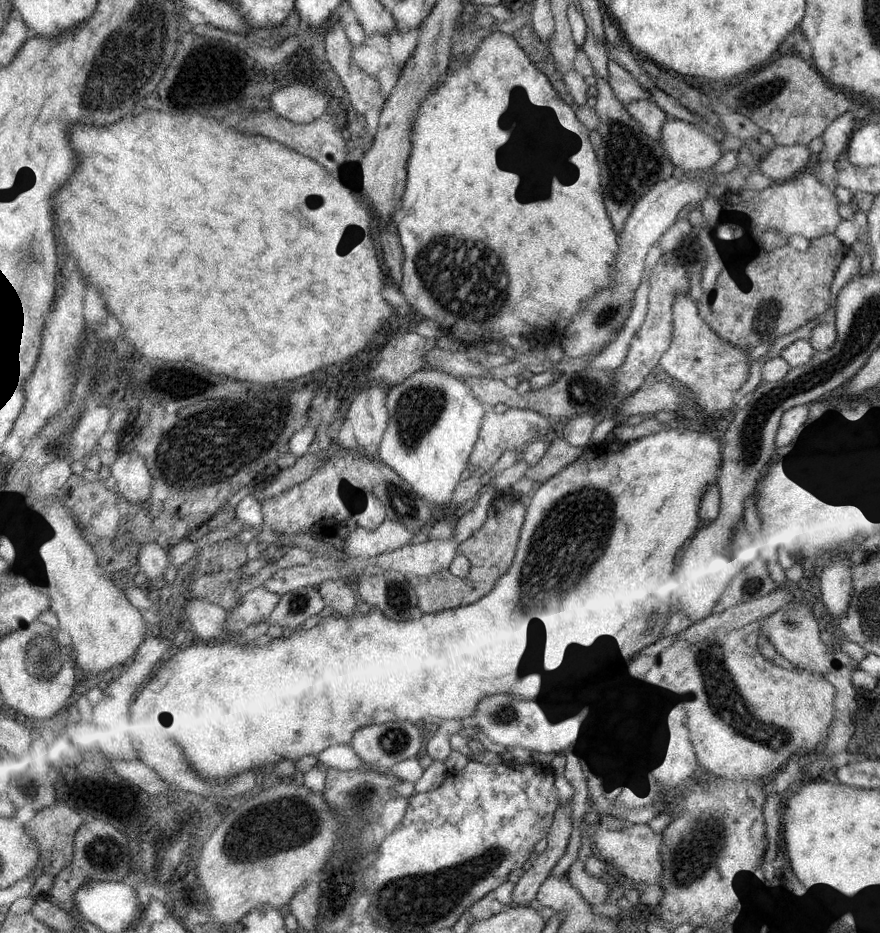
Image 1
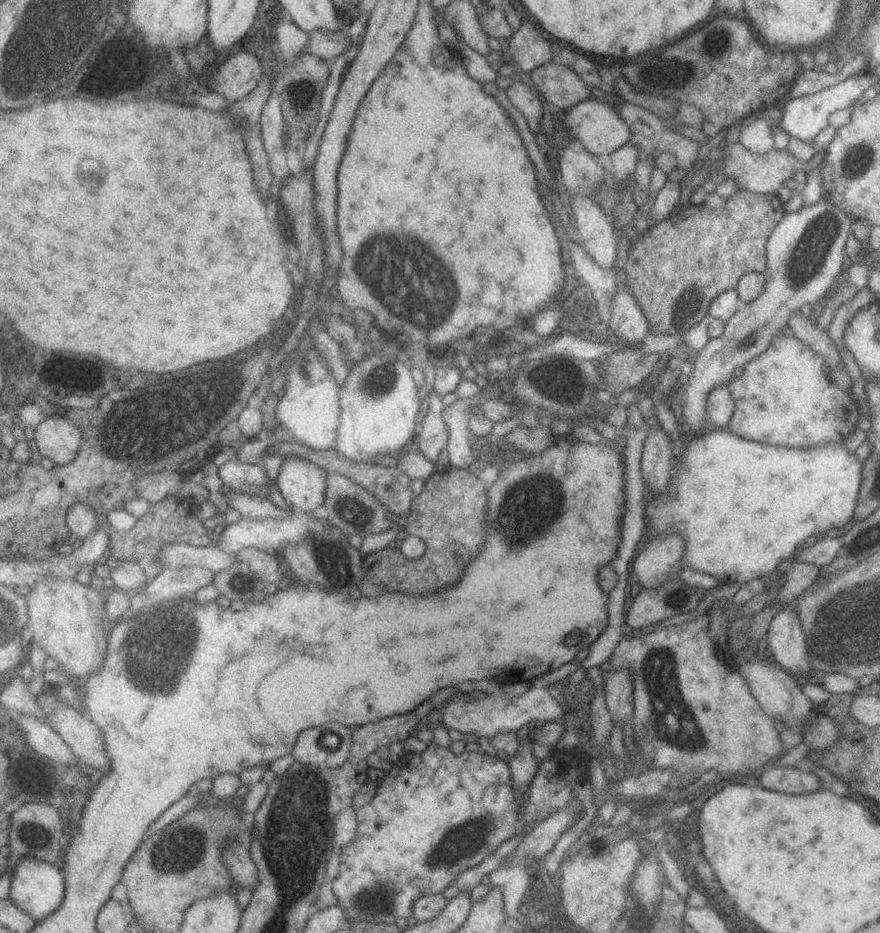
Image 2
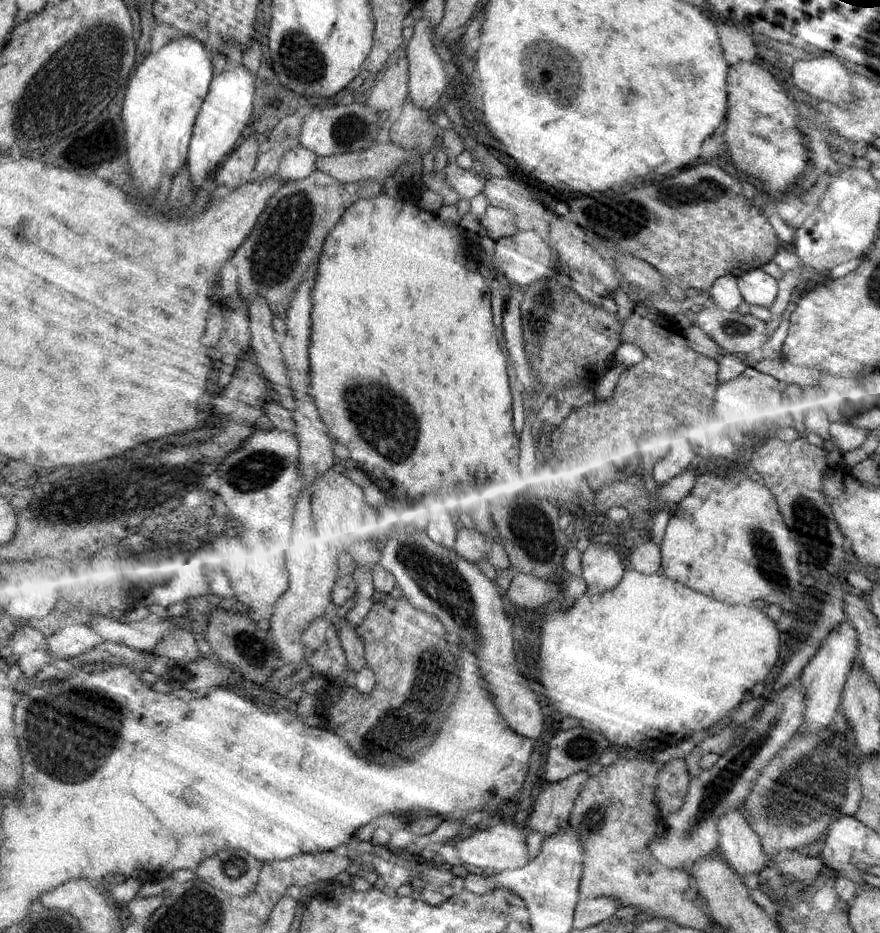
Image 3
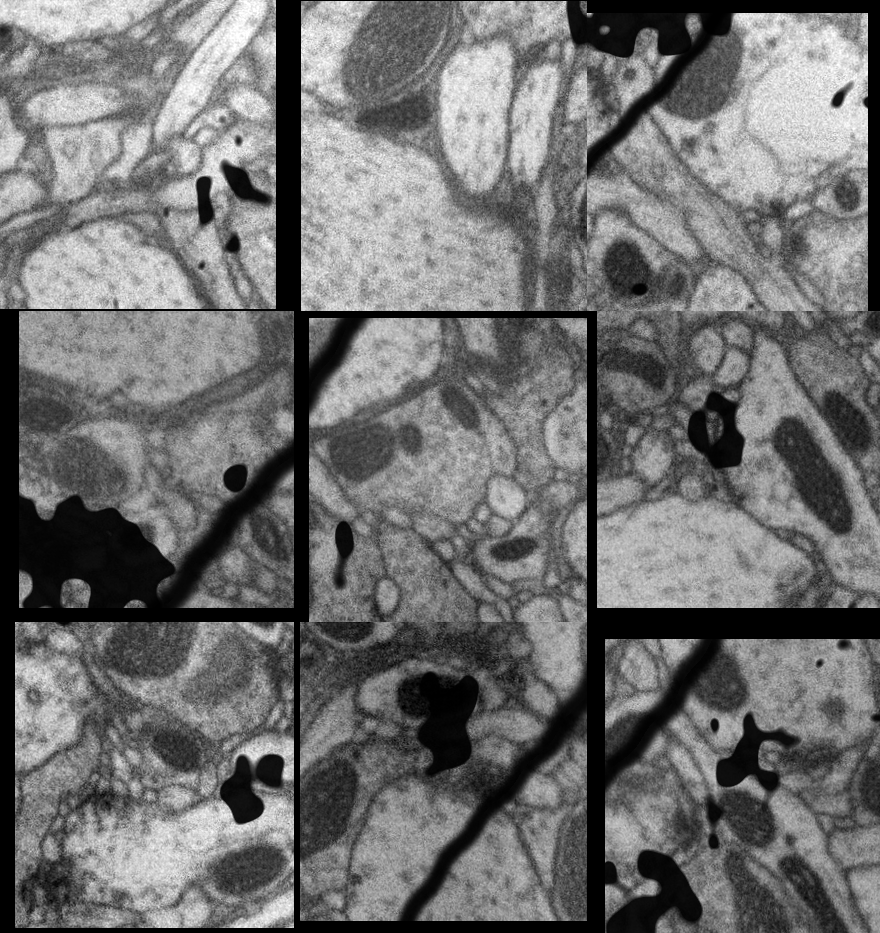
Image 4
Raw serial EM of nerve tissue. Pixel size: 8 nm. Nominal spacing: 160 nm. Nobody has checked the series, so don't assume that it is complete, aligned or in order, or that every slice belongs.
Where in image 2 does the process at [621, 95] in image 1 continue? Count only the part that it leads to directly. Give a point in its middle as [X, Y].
[529, 50]

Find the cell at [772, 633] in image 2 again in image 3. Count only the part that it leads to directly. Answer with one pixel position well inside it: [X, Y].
[740, 846]

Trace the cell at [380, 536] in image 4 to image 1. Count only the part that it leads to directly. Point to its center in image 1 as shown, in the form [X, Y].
[763, 297]

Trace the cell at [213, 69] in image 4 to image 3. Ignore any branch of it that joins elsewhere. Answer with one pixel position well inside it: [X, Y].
[822, 682]

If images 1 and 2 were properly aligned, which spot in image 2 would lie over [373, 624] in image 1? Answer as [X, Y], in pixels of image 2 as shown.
[315, 610]

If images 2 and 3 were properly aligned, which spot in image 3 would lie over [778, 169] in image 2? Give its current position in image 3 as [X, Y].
[725, 332]

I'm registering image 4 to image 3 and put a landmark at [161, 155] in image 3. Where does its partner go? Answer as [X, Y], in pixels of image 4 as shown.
[486, 114]

